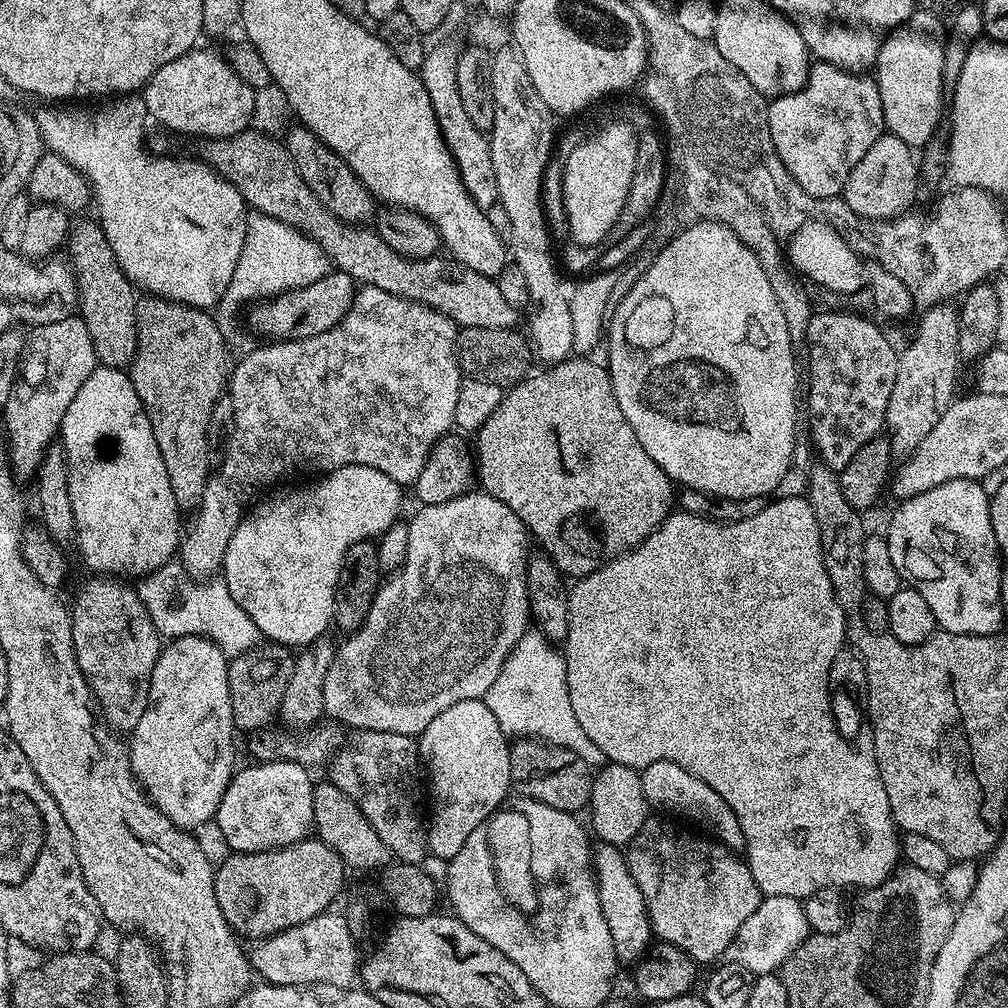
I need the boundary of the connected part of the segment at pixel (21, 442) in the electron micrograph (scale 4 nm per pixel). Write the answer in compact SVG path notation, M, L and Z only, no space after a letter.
M79 315L62 318L62 322L41 324L30 336L36 344L44 344L36 352L36 365L32 368L32 377L28 388L17 386L12 389L10 398L2 405L4 412L3 431L8 433L8 463L12 465L12 475L17 478L35 477L38 466L46 451L60 430L74 394L82 390L82 382L98 366L94 342L90 342L90 330Z

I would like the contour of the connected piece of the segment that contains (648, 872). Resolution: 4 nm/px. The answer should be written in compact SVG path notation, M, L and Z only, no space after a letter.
M650 818L642 826L642 830L638 830L638 834L626 848L628 869L638 890L642 892L653 933L663 943L678 946L697 965L711 965L725 955L742 922L758 908L762 893L758 882L754 882L754 874L750 874L747 863L733 849L711 838L692 840L690 833L679 832L671 824L673 821L668 820Z

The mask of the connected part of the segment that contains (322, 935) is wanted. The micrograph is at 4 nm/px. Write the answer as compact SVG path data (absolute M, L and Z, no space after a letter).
M329 910L302 922L298 926L290 926L276 932L273 936L257 939L250 948L250 963L253 973L261 981L270 984L298 984L301 986L327 986L332 990L343 990L353 983L358 976L358 960L356 964L356 948L358 942L350 934L350 926L343 915L335 916L335 911Z

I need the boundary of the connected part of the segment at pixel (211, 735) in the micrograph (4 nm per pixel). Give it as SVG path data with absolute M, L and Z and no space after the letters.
M207 635L180 636L173 644L165 643L161 647L160 657L154 666L154 674L150 678L150 694L148 695L146 714L142 714L142 722L138 722L138 726L130 734L132 772L135 774L137 782L144 789L152 805L158 810L162 810L162 814L166 814L166 818L170 818L170 822L174 822L185 830L197 830L196 828L202 827L207 820L209 823L215 817L218 806L222 802L222 794L226 790L228 783L232 781L232 773L234 771L232 763L236 760L236 748L232 745L234 725L232 723L230 686L228 685L228 661L229 657L225 656L222 649Z

